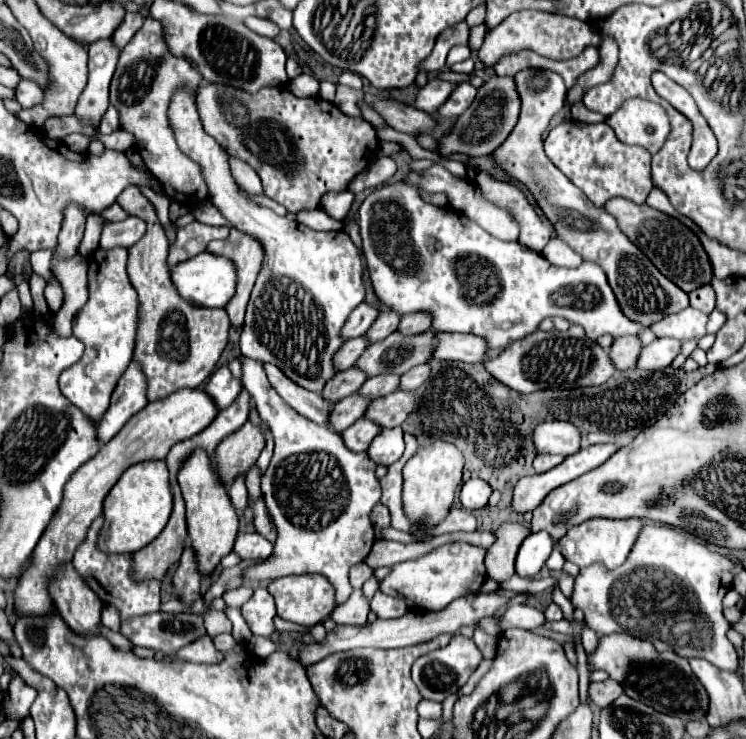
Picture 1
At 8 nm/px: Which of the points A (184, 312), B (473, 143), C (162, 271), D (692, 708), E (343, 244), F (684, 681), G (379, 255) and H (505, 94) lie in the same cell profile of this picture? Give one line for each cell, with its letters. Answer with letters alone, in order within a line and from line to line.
A C
B H
D F
E
G

